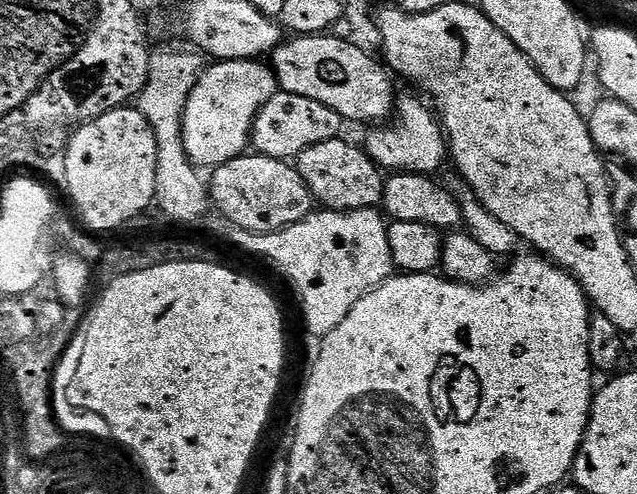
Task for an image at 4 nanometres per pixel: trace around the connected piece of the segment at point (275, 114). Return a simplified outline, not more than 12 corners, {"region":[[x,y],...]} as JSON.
{"region":[[279,91],[259,111],[251,145],[289,161],[338,140],[343,118]]}

